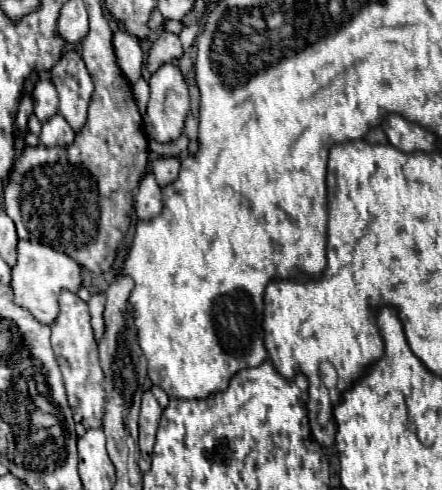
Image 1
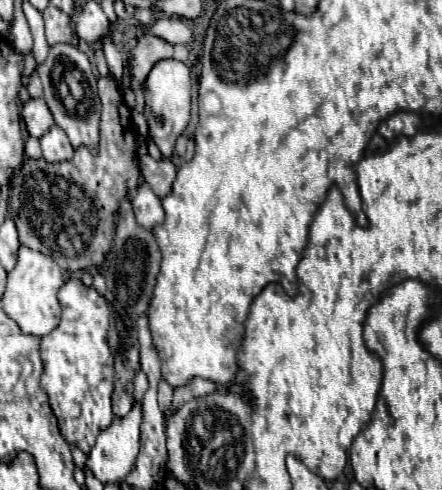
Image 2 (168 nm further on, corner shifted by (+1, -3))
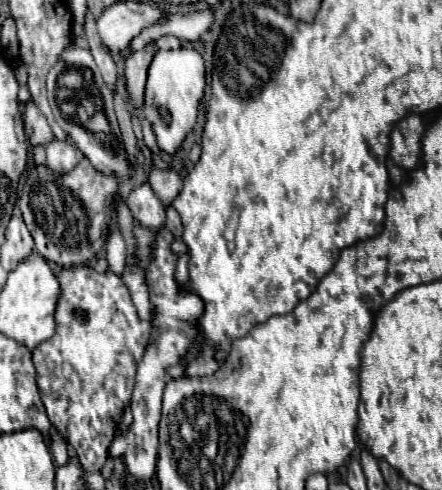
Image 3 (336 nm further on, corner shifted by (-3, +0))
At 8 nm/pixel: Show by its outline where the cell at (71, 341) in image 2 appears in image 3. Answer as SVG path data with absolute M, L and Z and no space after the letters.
M89 266L59 272L61 298L55 310L55 336L33 350L37 386L47 416L59 436L77 450L85 472L99 472L109 444L131 400L137 364L151 336L151 322L137 318L129 290L115 274L99 274Z

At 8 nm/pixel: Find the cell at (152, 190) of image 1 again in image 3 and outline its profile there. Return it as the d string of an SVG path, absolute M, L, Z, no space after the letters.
M149 182L141 184L139 188L135 188L129 194L127 206L129 206L133 218L139 220L145 228L153 228L153 230L163 228L163 224L165 224L165 206L161 204L161 200L157 200Z

